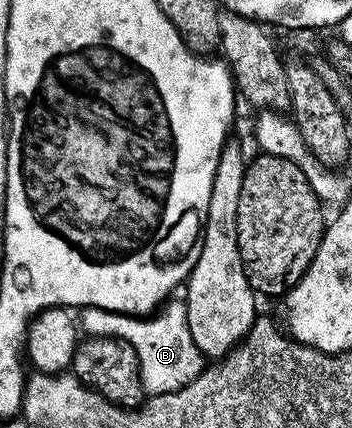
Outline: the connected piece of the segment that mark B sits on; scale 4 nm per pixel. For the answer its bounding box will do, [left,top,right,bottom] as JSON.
[77,303,205,395]

